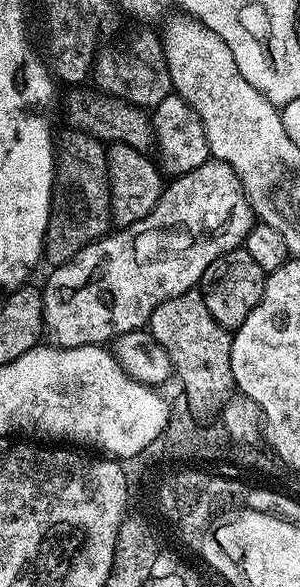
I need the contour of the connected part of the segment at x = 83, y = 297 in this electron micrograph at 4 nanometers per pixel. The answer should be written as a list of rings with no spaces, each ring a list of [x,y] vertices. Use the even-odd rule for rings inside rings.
[[[209,160],[203,162],[198,168],[194,168],[185,174],[177,174],[171,179],[172,182],[163,187],[160,191],[160,199],[154,204],[154,208],[142,220],[138,220],[129,226],[121,226],[115,232],[109,232],[102,238],[97,238],[95,242],[89,244],[86,248],[82,248],[82,252],[78,252],[68,262],[62,263],[51,271],[52,275],[48,278],[48,283],[42,286],[42,297],[44,300],[44,325],[54,337],[55,345],[64,348],[78,348],[79,346],[104,346],[120,337],[126,332],[134,332],[135,330],[143,330],[152,321],[152,313],[154,308],[158,308],[158,304],[162,304],[166,300],[170,300],[174,296],[182,296],[193,288],[199,287],[200,277],[206,272],[206,268],[210,268],[210,264],[214,264],[214,260],[218,260],[218,256],[223,254],[231,254],[245,245],[246,239],[252,233],[254,227],[254,215],[251,203],[248,202],[248,195],[244,193],[244,186],[240,179],[237,178],[234,168],[228,162],[218,162]]]

